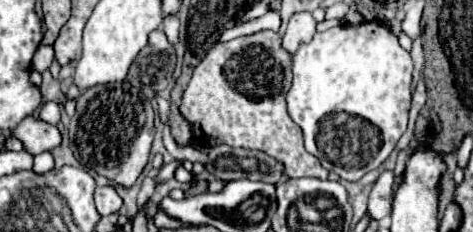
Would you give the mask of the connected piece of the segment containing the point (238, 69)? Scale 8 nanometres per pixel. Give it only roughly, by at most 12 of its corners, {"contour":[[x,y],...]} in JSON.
{"contour":[[278,32],[218,42],[180,114],[202,146],[242,146],[328,178],[286,112]]}

